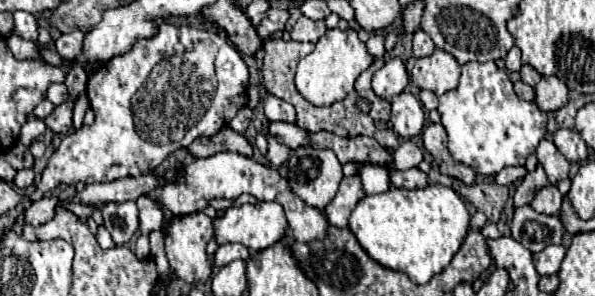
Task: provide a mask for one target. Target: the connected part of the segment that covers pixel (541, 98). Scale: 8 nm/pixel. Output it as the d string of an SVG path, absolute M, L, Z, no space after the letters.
M543 76L535 86L535 104L543 112L555 112L569 102L569 88L557 76Z

